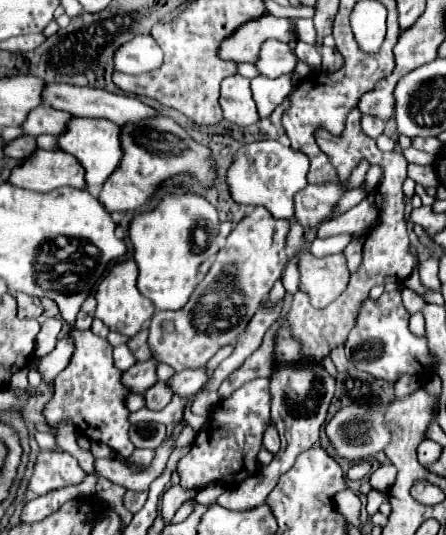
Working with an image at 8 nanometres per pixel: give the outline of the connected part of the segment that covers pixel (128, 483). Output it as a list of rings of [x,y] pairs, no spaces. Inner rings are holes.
[[[181,420],[175,428],[173,434],[165,438],[165,442],[155,450],[155,458],[151,460],[151,464],[145,470],[135,468],[131,462],[123,462],[123,460],[115,460],[115,458],[105,458],[105,460],[95,460],[95,470],[103,476],[109,478],[111,482],[123,486],[125,490],[147,490],[149,484],[163,472],[165,462],[169,458],[169,454],[175,450],[175,440],[181,434],[183,426],[187,424],[187,420]]]

